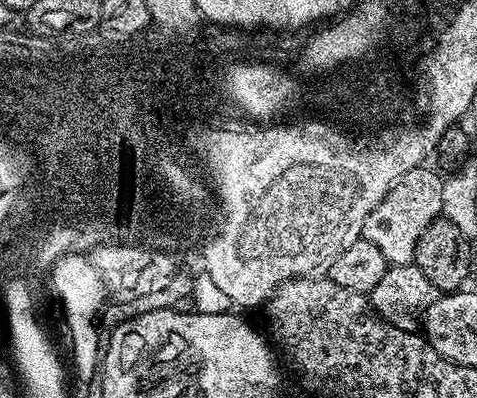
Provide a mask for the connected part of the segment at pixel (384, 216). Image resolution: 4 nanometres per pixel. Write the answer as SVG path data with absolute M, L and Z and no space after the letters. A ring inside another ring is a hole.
M415 167L369 213L363 224L362 238L366 238L379 252L383 252L389 266L408 266L415 256L415 244L435 219L442 217L443 182L433 168Z

